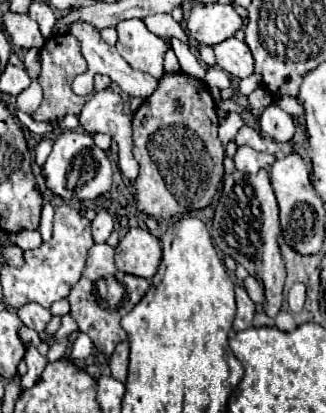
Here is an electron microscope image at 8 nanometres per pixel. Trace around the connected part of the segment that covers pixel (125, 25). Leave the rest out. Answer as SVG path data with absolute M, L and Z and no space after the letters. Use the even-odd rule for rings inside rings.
M127 19L115 25L119 55L133 67L145 73L153 73L159 79L163 71L163 55L167 51L165 39L157 37L147 29L143 19Z

